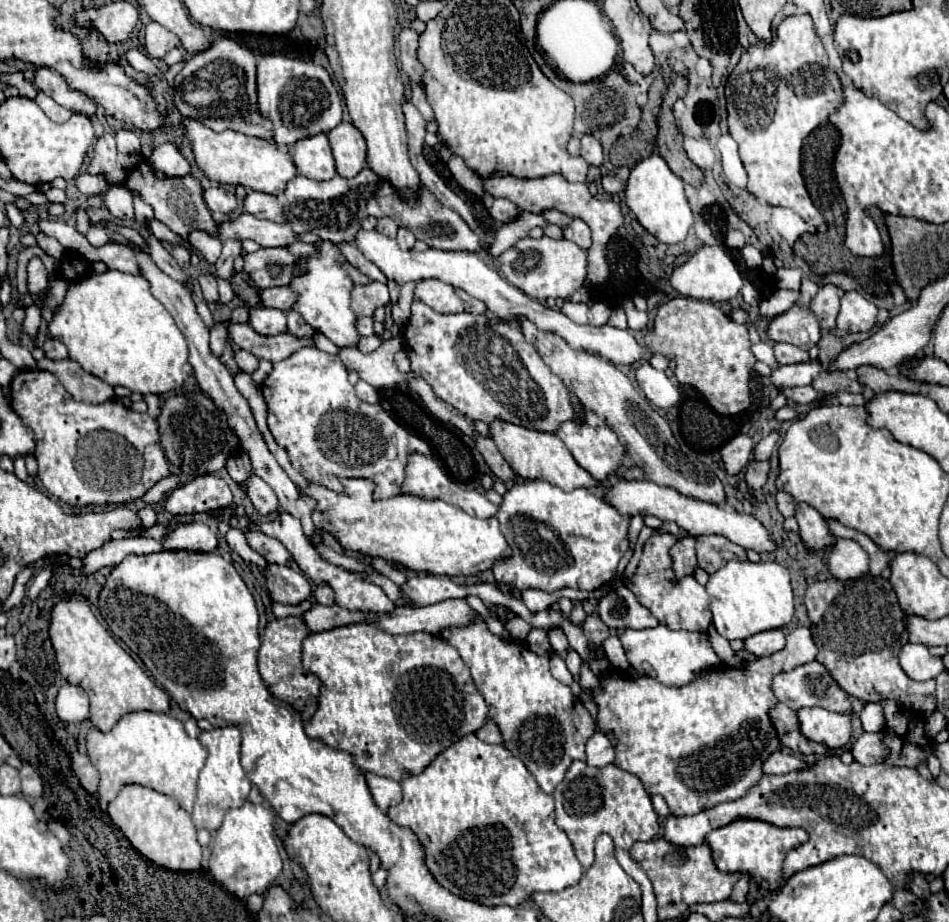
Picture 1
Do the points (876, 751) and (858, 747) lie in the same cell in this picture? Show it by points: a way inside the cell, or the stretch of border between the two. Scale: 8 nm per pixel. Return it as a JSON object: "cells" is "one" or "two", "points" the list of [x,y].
{"cells":"one","points":[[867,749]]}

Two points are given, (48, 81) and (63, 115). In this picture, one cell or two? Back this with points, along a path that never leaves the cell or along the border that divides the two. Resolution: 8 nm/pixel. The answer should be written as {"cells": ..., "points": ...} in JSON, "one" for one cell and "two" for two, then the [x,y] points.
{"cells":"two","points":[[38,90],[46,93],[58,105],[73,111],[73,113]]}

